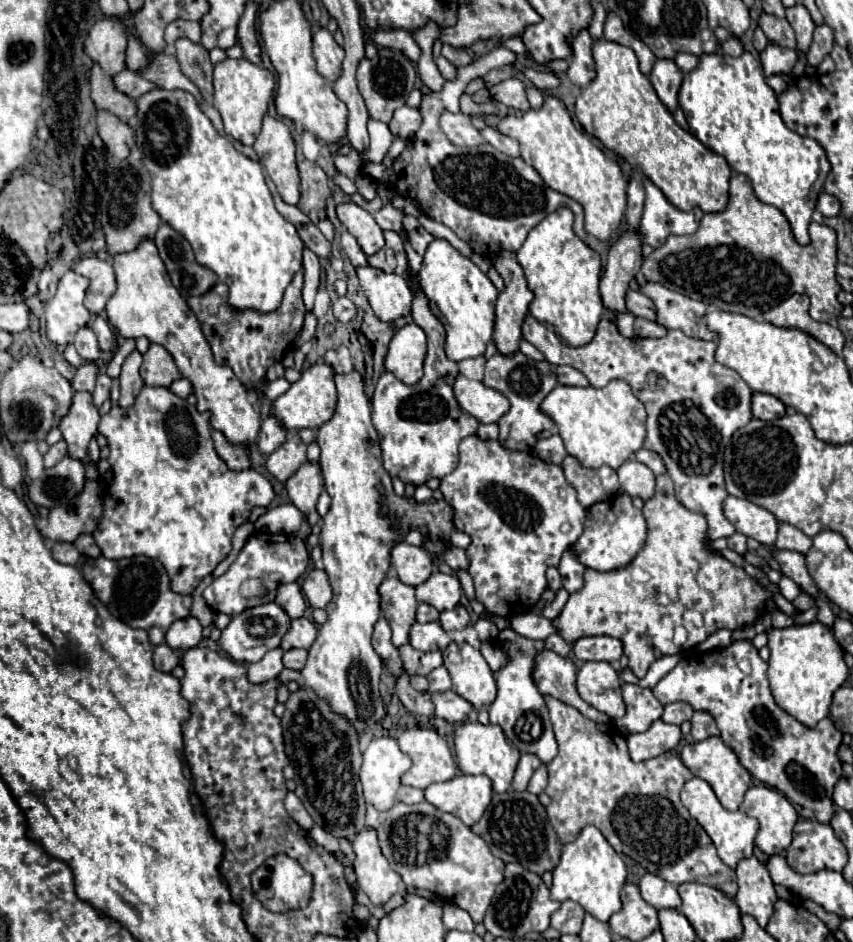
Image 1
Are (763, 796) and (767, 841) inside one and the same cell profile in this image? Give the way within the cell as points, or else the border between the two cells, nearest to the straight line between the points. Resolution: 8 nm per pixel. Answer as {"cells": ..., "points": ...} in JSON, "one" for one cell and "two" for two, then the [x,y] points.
{"cells":"one","points":[[772,819]]}

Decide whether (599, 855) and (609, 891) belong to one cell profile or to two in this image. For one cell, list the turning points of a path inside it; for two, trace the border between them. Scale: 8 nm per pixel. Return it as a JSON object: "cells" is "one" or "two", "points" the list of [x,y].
{"cells":"one","points":[[607,892]]}

